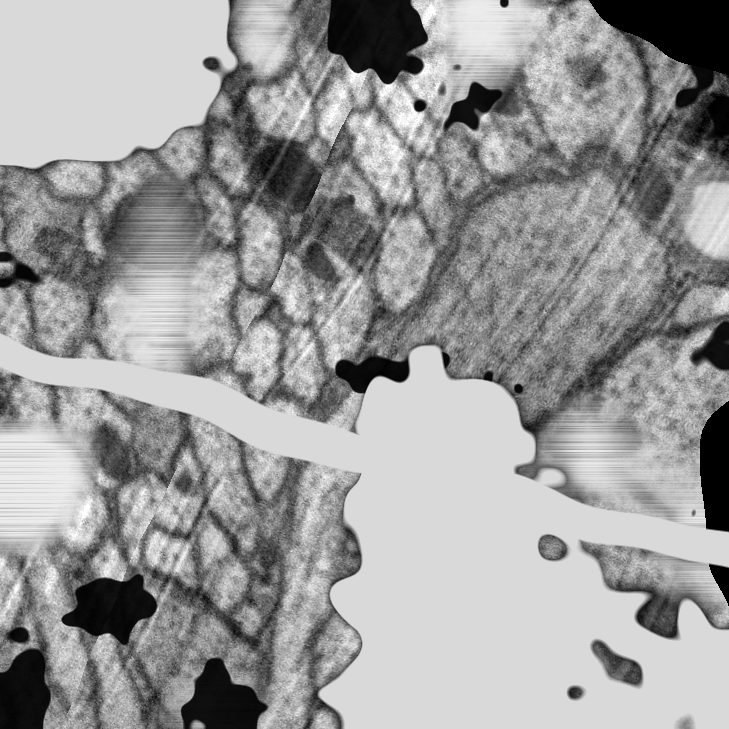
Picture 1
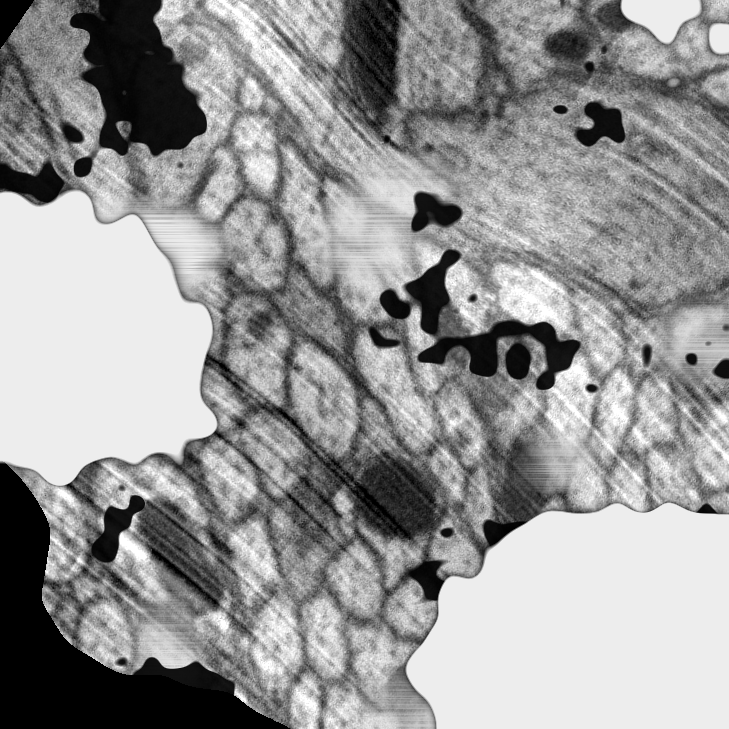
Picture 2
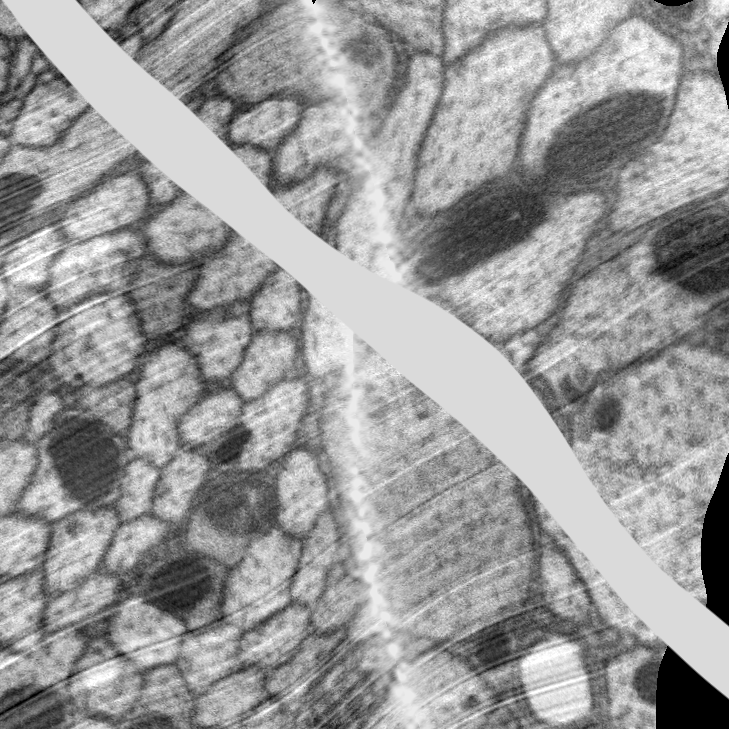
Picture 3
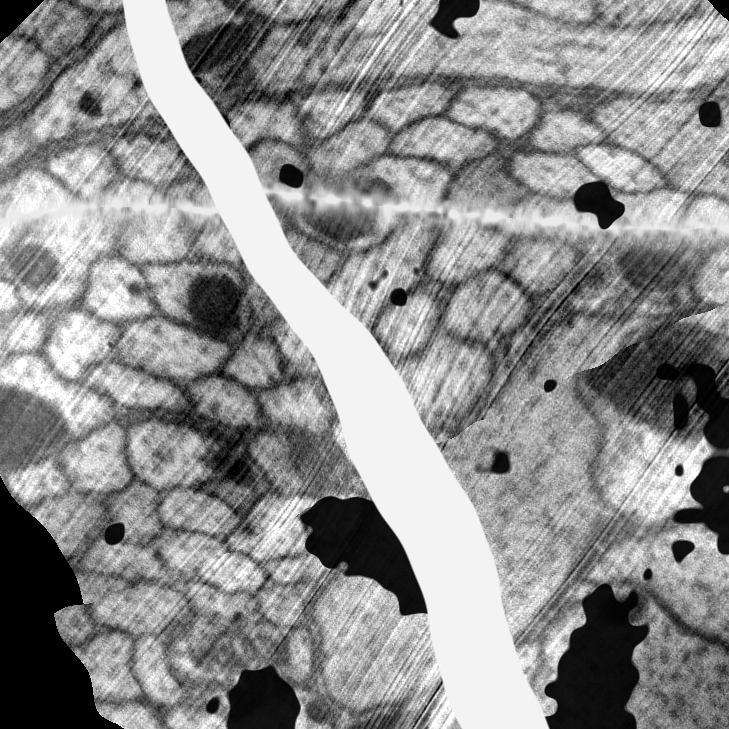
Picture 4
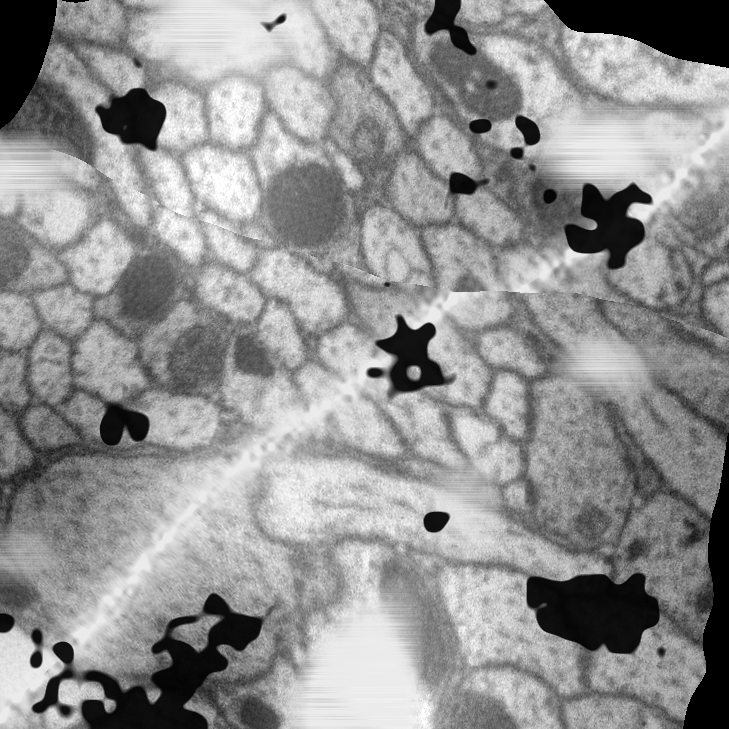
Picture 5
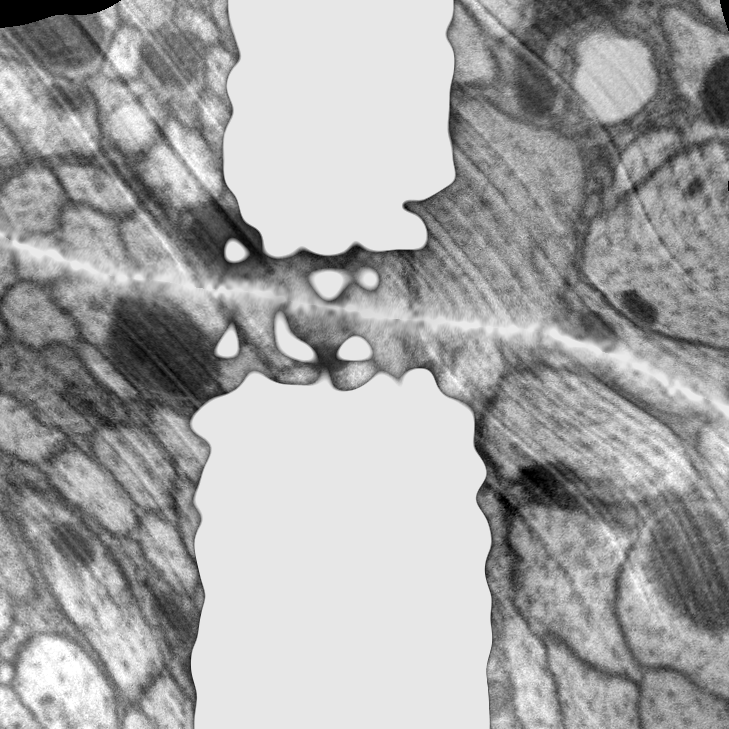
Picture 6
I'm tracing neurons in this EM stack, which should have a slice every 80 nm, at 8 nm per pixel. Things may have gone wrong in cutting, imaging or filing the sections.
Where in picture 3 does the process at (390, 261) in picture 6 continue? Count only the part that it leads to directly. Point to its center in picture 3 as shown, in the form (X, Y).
(301, 490)

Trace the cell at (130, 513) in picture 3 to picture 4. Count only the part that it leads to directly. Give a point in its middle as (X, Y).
(256, 363)

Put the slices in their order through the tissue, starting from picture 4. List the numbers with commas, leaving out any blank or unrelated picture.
4, 3, 2, 5, 1, 6

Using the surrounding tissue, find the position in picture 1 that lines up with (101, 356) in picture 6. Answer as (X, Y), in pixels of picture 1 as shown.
(96, 210)

